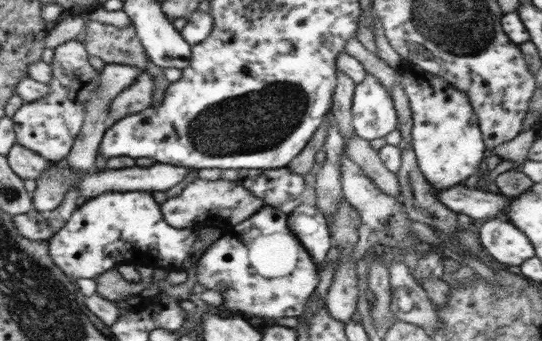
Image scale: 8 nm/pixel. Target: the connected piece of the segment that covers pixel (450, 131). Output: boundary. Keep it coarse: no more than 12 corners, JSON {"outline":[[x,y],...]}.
{"outline":[[404,62],[412,149],[433,188],[488,155],[467,95]]}

